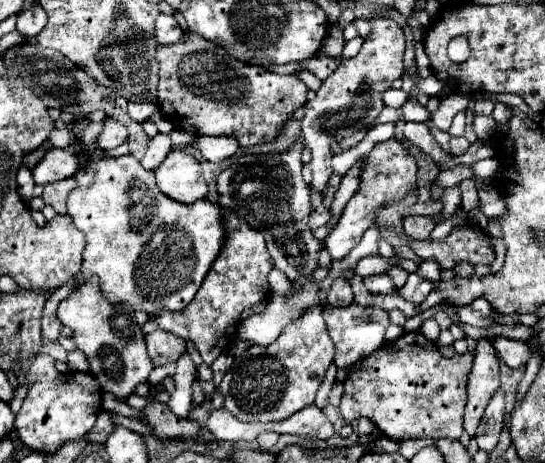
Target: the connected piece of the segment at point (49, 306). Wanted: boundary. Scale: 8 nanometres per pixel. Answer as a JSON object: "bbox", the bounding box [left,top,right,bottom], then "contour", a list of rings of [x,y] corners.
{"bbox":[42,280,74,340],"contour":[[[74,280],[72,282],[68,282],[66,286],[60,286],[60,288],[56,288],[52,294],[50,294],[50,298],[48,298],[48,302],[46,302],[46,306],[44,306],[44,314],[42,314],[42,336],[46,338],[46,340],[54,340],[56,336],[60,336],[60,328],[62,326],[58,326],[58,320],[54,320],[54,310],[56,310],[56,306],[58,306],[58,300],[60,298],[66,298],[70,292],[70,288],[74,286]]]}

